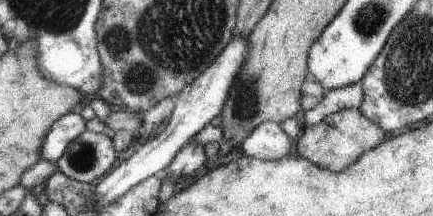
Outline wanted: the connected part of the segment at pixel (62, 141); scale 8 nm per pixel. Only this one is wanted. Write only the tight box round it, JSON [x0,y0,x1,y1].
[37,112,86,163]

